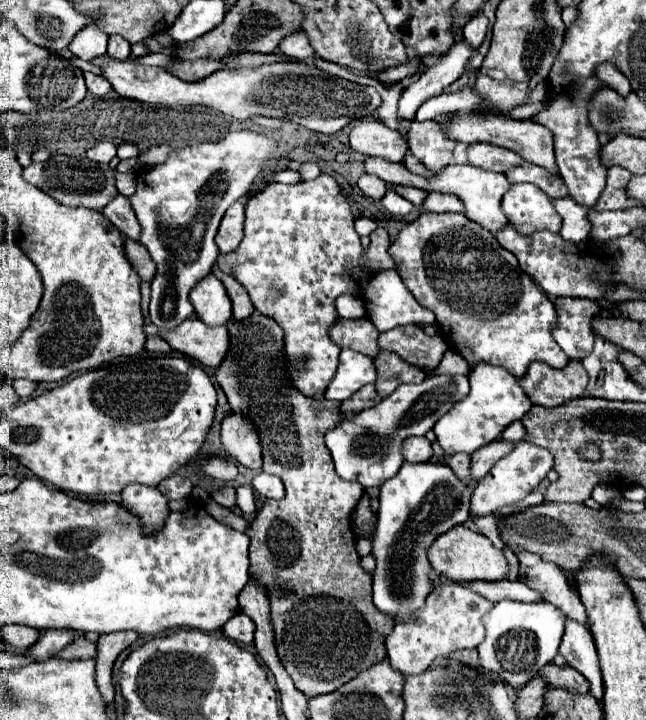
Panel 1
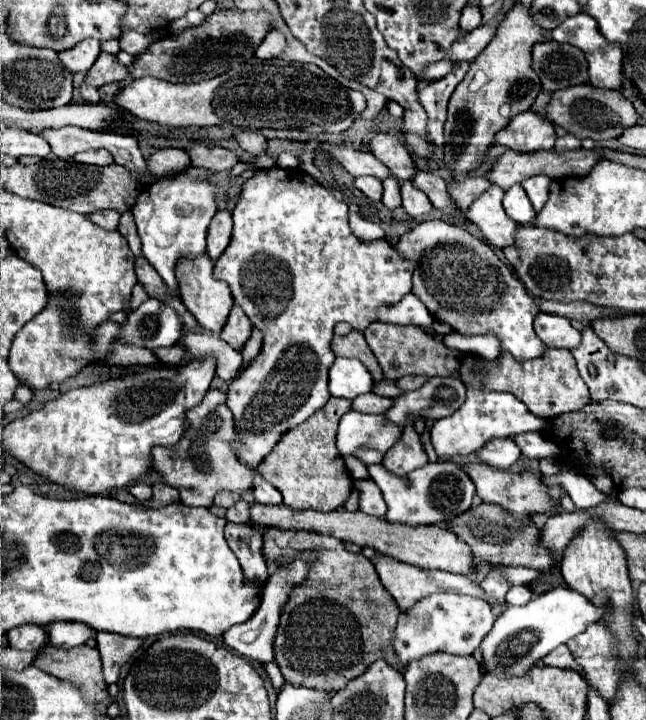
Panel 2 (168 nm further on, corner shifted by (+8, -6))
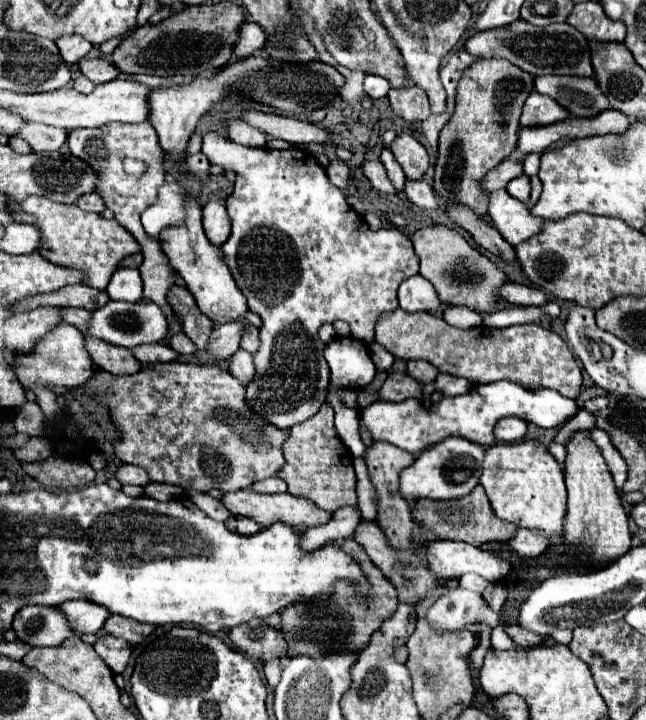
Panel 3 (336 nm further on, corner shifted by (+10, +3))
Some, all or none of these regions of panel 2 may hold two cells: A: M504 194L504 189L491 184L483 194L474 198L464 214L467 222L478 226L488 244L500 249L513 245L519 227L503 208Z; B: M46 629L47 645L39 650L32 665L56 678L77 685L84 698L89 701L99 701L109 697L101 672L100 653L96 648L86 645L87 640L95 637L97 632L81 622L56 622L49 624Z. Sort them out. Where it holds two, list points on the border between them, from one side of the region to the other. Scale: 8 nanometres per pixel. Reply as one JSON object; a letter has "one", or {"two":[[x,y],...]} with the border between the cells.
{"A":"one","B":{"two":[[85,643],[66,648],[47,645]]}}

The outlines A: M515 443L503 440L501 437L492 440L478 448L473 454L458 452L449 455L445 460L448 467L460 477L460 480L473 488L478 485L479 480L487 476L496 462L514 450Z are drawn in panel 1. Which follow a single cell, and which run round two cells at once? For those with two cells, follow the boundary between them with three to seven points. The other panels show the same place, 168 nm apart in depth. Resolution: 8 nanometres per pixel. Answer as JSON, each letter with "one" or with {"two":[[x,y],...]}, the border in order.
{"A":{"two":[[471,454],[470,473],[478,480]]}}

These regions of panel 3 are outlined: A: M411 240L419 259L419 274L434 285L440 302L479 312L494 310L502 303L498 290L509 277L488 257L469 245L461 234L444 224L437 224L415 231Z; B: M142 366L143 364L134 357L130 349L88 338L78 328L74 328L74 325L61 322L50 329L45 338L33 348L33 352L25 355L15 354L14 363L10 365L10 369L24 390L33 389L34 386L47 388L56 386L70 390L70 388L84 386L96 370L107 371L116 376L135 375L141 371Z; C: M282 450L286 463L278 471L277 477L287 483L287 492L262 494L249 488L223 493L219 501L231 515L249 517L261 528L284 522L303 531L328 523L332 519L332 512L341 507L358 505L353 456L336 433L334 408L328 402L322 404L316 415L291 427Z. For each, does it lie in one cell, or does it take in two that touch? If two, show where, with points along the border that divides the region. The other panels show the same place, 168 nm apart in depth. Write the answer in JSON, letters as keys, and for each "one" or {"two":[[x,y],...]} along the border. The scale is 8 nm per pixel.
{"A":"one","B":{"two":[[85,336],[87,353],[97,369]]},"C":{"two":[[287,492],[306,498],[320,508],[331,512]]}}

